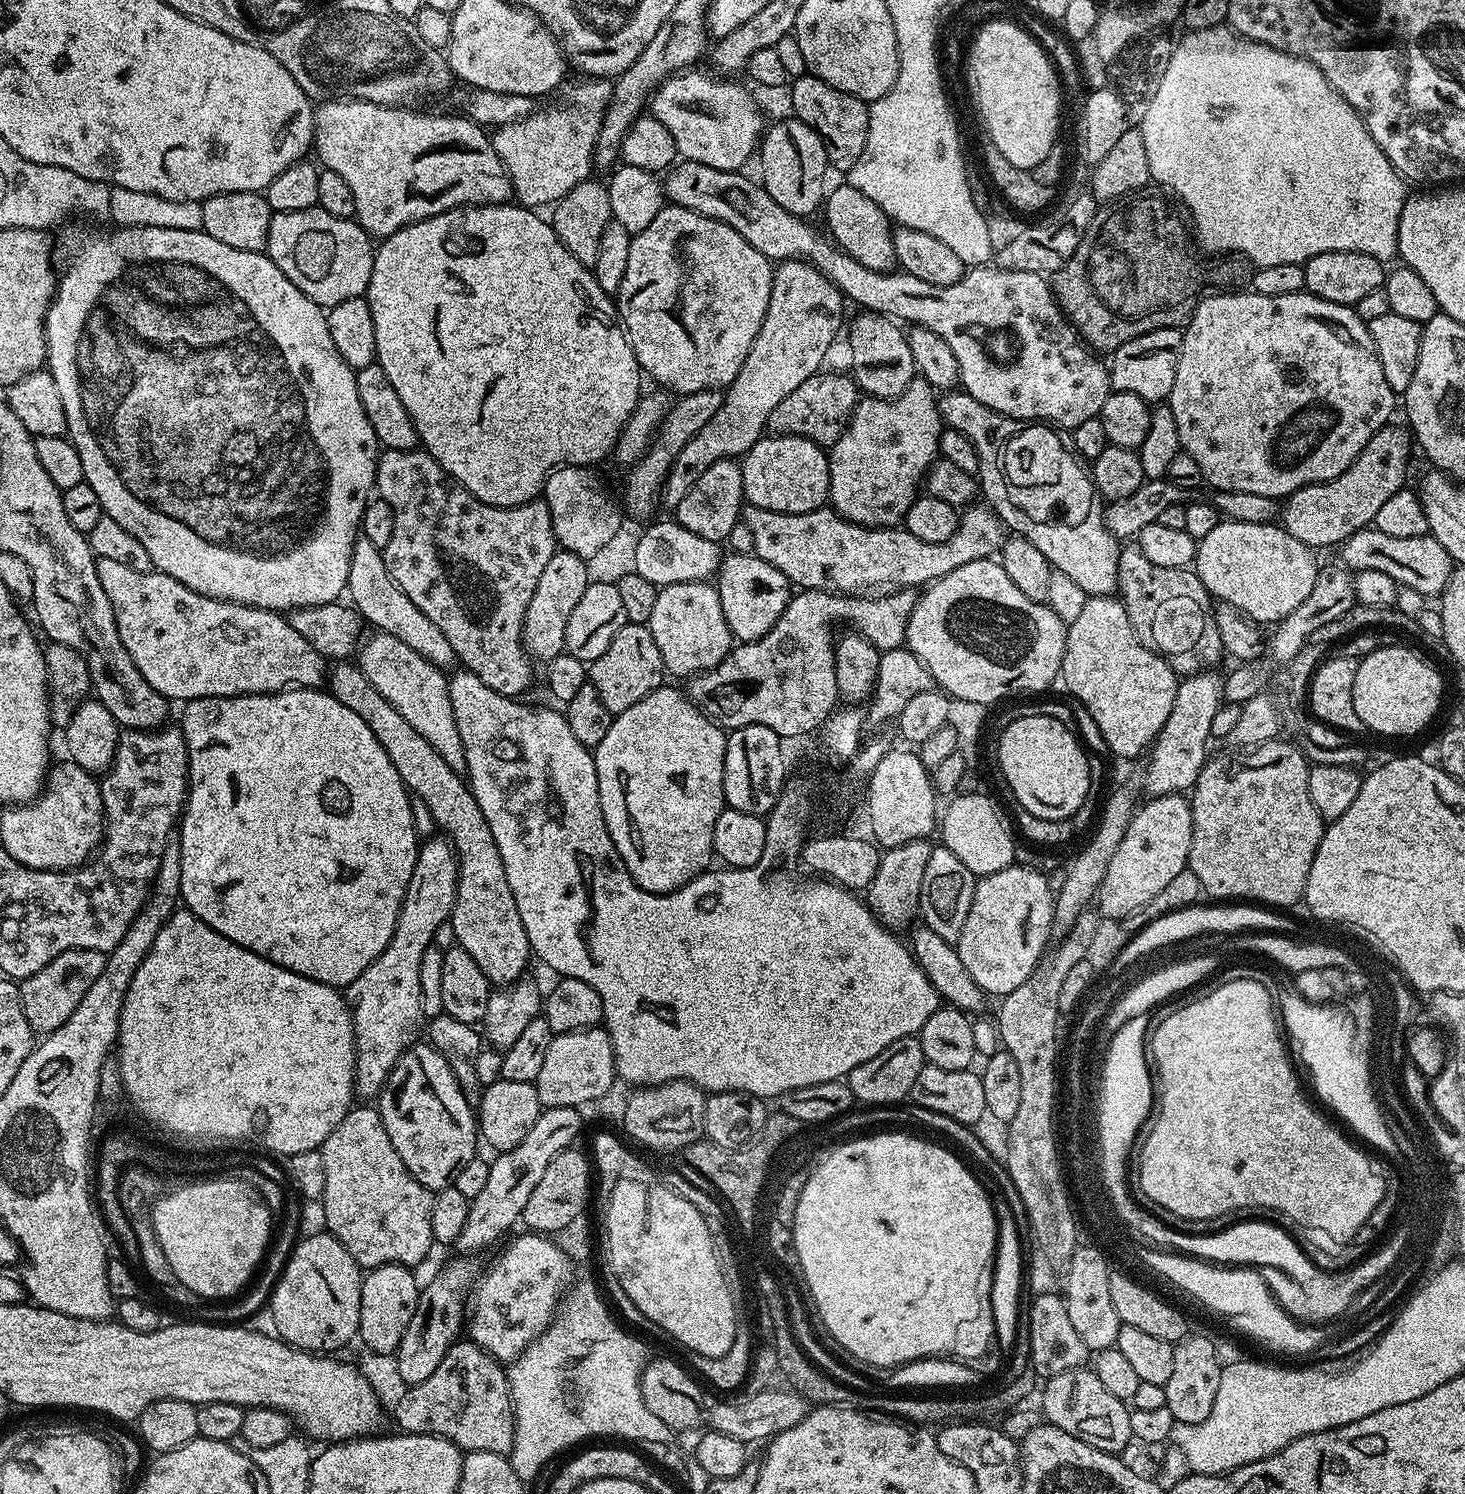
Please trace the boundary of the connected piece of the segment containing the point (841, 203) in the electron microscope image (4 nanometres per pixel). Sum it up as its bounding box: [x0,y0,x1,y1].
[822,182,896,272]

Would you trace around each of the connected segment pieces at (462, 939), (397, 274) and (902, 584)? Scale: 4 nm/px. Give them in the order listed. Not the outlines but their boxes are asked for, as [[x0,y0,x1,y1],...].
[[326,658,530,985],[366,202,642,508],[742,506,1006,594]]

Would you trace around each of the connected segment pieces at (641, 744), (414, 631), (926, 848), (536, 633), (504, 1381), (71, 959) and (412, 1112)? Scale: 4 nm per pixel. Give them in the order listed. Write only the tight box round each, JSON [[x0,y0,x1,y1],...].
[[594,686,728,892],[346,536,456,670],[866,839,933,930],[520,550,590,662],[394,1338,514,1453],[20,946,105,1034],[378,1042,477,1188]]

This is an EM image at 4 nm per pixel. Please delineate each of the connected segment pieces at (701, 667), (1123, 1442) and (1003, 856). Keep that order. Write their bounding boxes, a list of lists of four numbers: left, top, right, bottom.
[[647,582,734,678],[1040,1367,1133,1454],[938,791,1016,876]]

